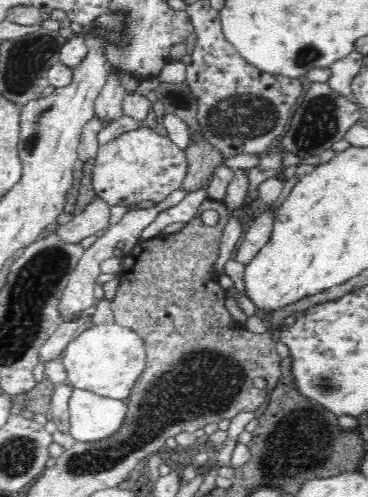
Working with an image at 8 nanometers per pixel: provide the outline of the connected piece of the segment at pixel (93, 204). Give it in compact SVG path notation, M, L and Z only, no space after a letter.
M94 197L78 215L74 214L68 223L55 226L56 234L66 242L80 242L95 235L101 229L109 227L110 208L109 203L102 197Z

